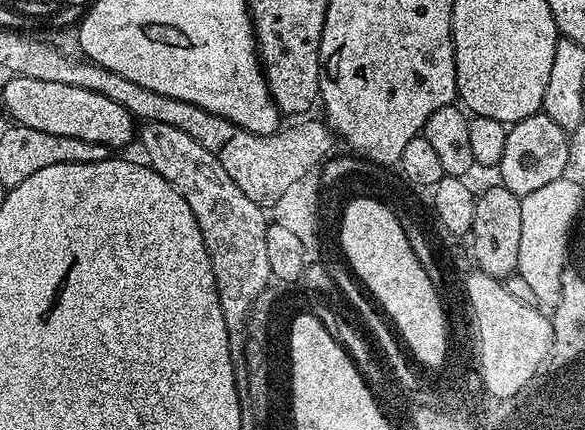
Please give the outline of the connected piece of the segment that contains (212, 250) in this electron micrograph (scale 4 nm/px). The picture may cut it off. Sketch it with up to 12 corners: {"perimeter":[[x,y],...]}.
{"perimeter":[[141,127],[212,260],[230,349],[272,282],[267,215],[204,144]]}

